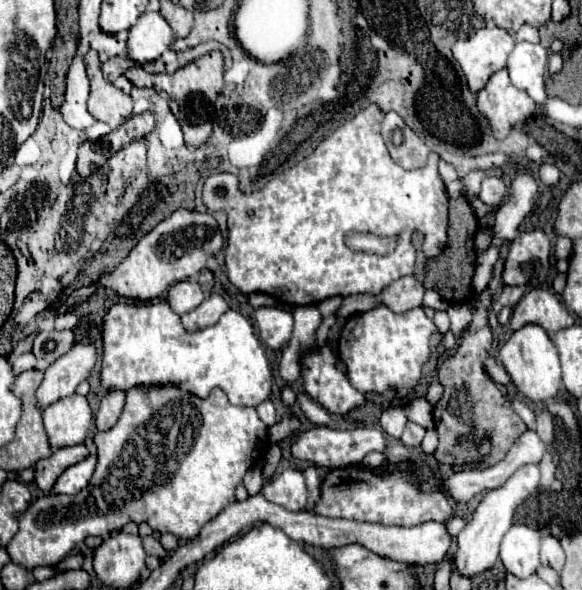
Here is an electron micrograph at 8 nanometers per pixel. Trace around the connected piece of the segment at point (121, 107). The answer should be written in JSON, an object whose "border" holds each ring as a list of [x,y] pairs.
{"border":[[[89,51],[85,57],[85,67],[87,67],[87,77],[91,81],[91,93],[89,93],[89,103],[87,109],[89,113],[117,129],[121,123],[125,123],[133,113],[133,101],[127,93],[119,91],[113,87],[103,75],[101,75],[101,63],[97,57],[97,51]]]}

